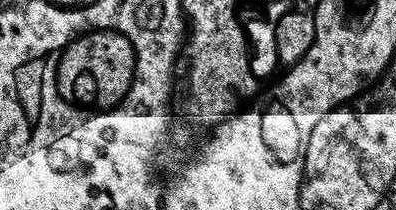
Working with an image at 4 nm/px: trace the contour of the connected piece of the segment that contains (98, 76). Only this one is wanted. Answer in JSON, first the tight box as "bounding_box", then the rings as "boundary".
{"bounding_box":[59,19,141,117],"boundary":[[[110,19],[105,21],[97,21],[97,27],[101,25],[101,32],[93,32],[87,37],[87,39],[83,39],[81,41],[81,35],[77,35],[79,39],[77,41],[73,41],[71,39],[71,43],[77,43],[77,45],[73,45],[71,49],[69,49],[69,53],[65,55],[65,59],[63,59],[63,67],[61,67],[61,79],[63,79],[63,85],[61,85],[61,81],[59,81],[59,87],[63,89],[63,95],[71,95],[71,97],[65,97],[65,109],[73,112],[75,109],[79,109],[79,117],[81,115],[87,115],[90,108],[85,107],[84,105],[75,105],[75,93],[79,93],[79,97],[81,97],[81,91],[83,91],[83,99],[85,99],[85,103],[91,99],[91,103],[93,103],[93,109],[109,109],[120,104],[121,99],[126,98],[128,93],[131,90],[131,80],[135,76],[135,73],[139,72],[141,68],[141,59],[137,56],[133,55],[134,48],[134,39],[130,36],[125,36],[123,33],[115,33],[113,29],[113,22]]]}

